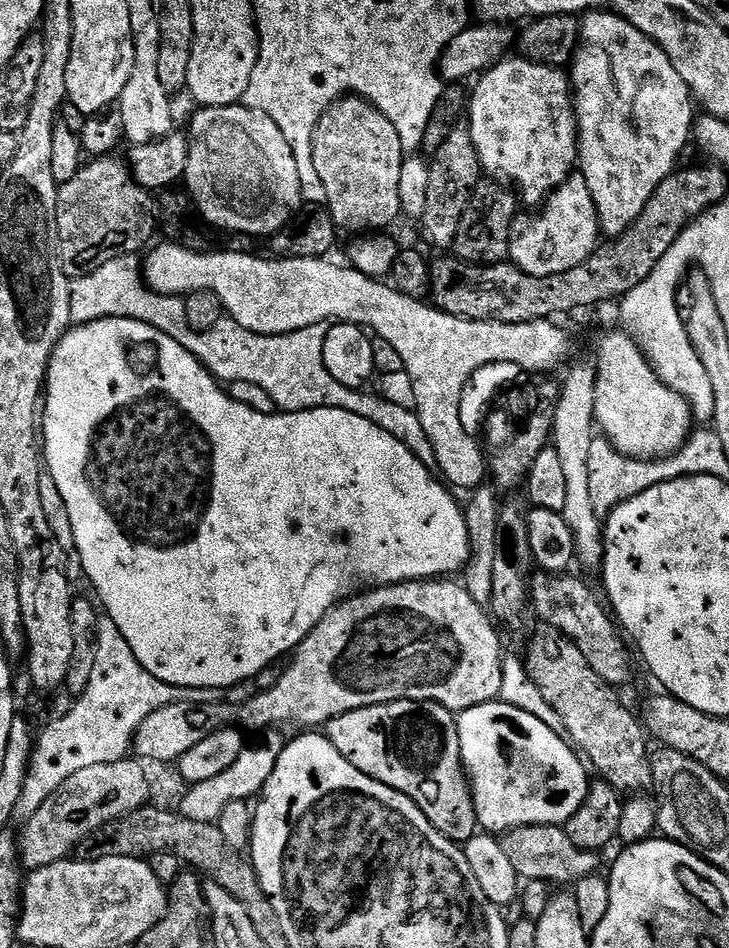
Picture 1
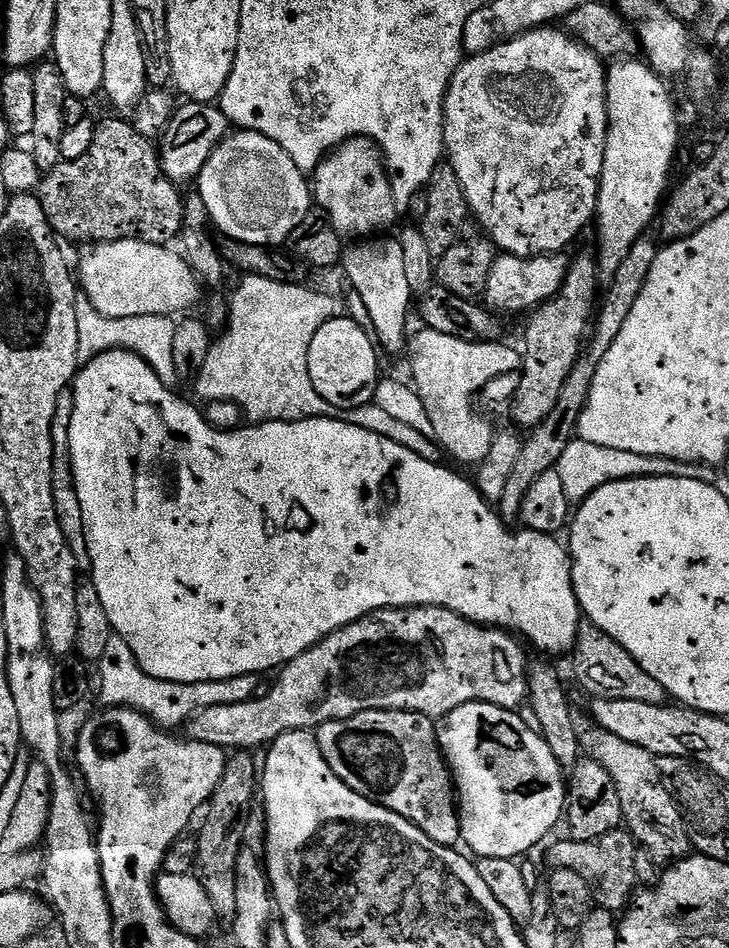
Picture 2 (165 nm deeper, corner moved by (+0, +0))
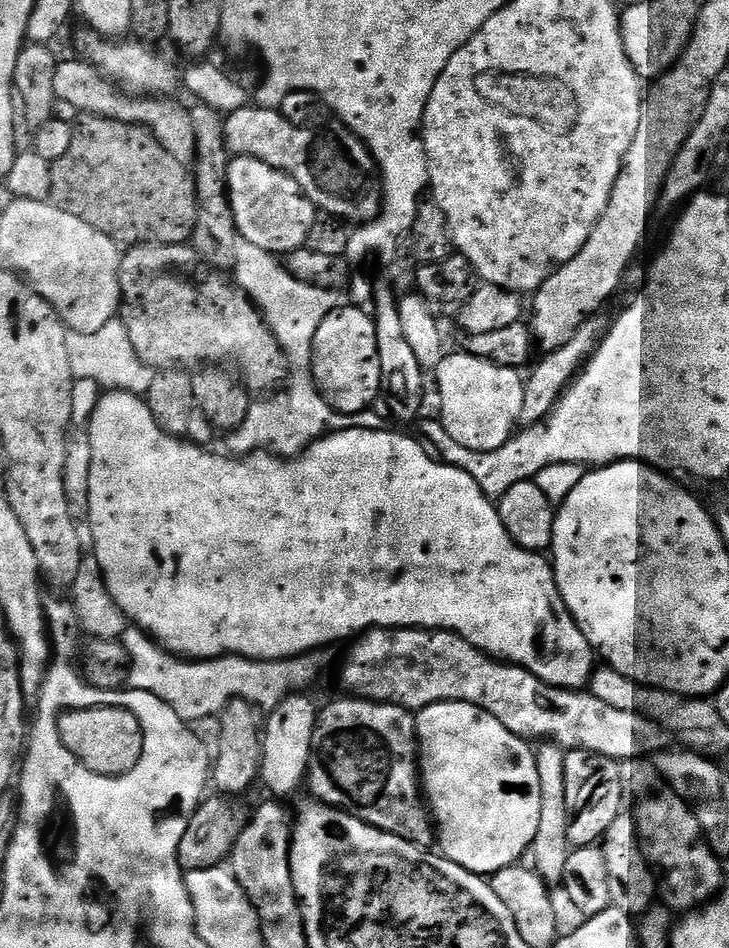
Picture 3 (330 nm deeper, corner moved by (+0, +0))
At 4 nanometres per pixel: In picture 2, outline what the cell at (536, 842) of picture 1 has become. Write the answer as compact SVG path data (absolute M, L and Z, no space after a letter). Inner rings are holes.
M627 830L608 832L601 840L560 840L548 852L548 860L553 869L574 870L594 889L594 900L608 912L620 914L629 907L638 888L634 870L635 854L638 845Z

